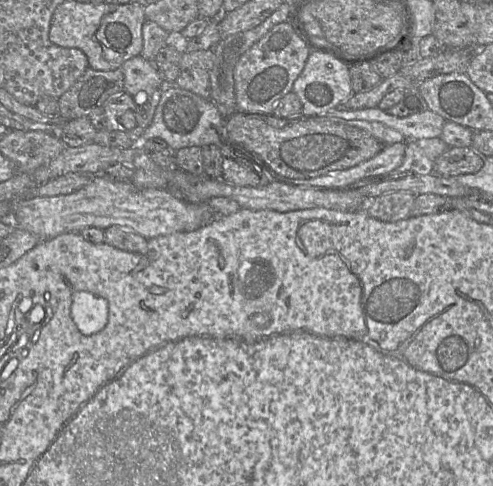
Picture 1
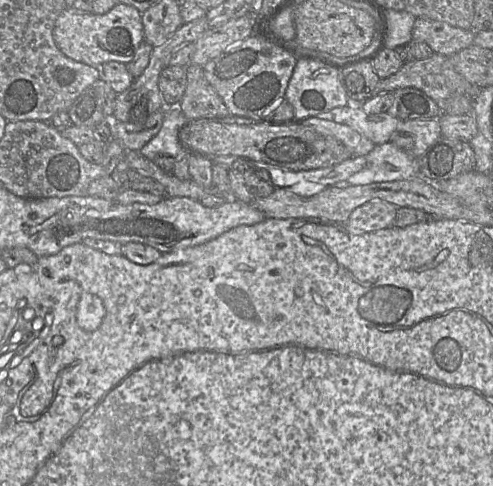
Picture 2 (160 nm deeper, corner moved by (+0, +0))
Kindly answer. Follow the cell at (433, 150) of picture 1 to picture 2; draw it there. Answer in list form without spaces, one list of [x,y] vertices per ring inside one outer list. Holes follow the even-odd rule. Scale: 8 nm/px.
[[[395,144],[376,145],[366,155],[366,166],[348,178],[351,185],[419,178],[419,159],[409,156]]]

